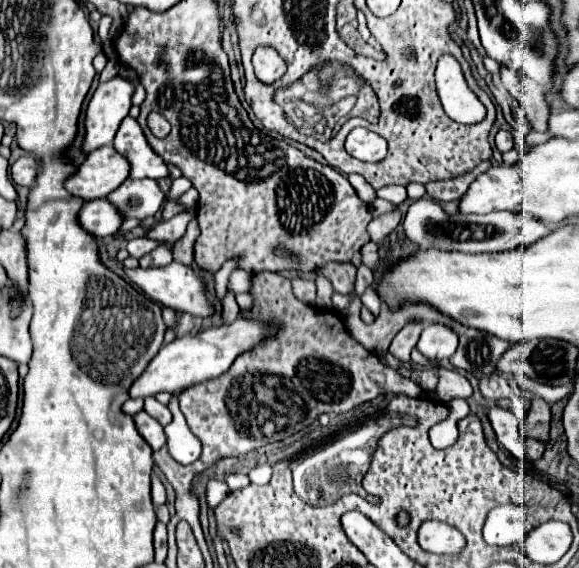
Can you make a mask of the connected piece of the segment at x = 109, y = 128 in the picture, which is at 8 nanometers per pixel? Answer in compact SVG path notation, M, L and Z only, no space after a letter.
M113 76L109 82L97 86L85 118L85 152L93 152L113 142L119 124L129 114L133 92L135 86L121 76Z

